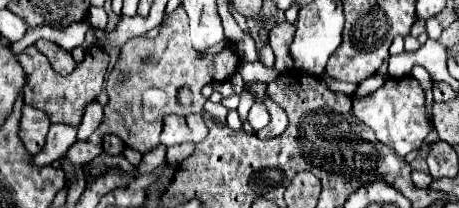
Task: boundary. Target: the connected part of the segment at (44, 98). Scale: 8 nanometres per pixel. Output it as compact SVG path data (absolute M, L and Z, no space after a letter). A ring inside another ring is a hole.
M35 44L27 46L19 54L19 62L21 62L21 66L23 66L25 74L27 74L27 86L23 90L25 104L31 104L31 106L35 106L39 110L49 112L51 122L79 126L81 118L83 118L83 112L85 112L85 106L89 102L93 102L101 94L103 78L105 78L107 64L109 64L109 54L101 46L91 46L89 50L91 52L85 52L83 62L79 62L71 74L61 76L51 68L47 56L41 54Z

